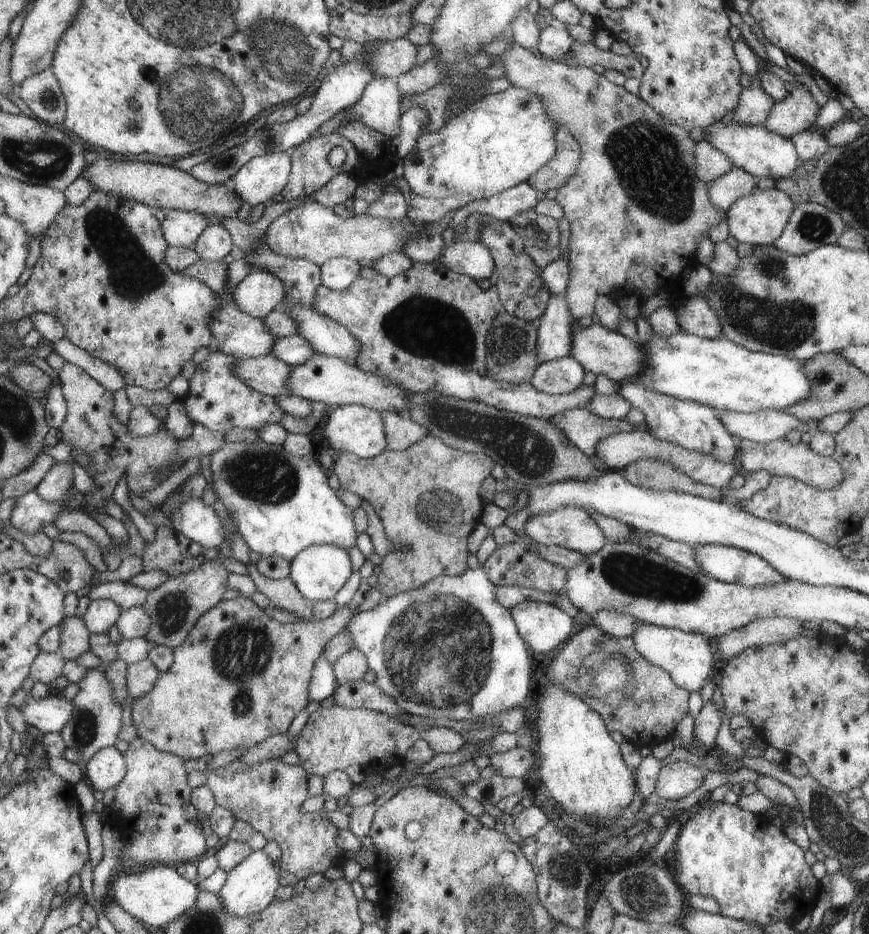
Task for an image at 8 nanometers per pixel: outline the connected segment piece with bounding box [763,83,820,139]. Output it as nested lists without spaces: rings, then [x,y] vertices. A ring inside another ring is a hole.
[[[796,83],[788,97],[775,102],[763,124],[772,133],[791,139],[798,133],[809,130],[816,122],[818,114],[819,106],[808,88]]]

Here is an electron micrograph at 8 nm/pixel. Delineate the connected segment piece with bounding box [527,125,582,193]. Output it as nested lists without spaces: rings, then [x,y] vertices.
[[[562,125],[557,128],[557,155],[527,182],[537,192],[558,190],[576,175],[581,155],[579,143]]]

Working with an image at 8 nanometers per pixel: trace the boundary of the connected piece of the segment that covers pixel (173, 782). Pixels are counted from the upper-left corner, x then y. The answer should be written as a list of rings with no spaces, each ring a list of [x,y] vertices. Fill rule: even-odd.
[[[139,737],[129,745],[125,754],[128,762],[126,779],[118,786],[118,797],[111,806],[120,820],[126,820],[125,848],[122,852],[124,871],[128,871],[131,866],[158,863],[178,866],[180,862],[196,862],[196,858],[206,852],[206,836],[195,823],[199,811],[192,804],[193,788],[188,782],[184,760],[180,756],[158,751],[154,744]]]

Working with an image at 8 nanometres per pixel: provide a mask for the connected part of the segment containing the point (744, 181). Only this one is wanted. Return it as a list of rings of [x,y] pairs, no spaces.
[[[734,167],[730,173],[710,183],[710,199],[719,210],[726,213],[737,199],[758,190],[757,180],[752,174]]]

